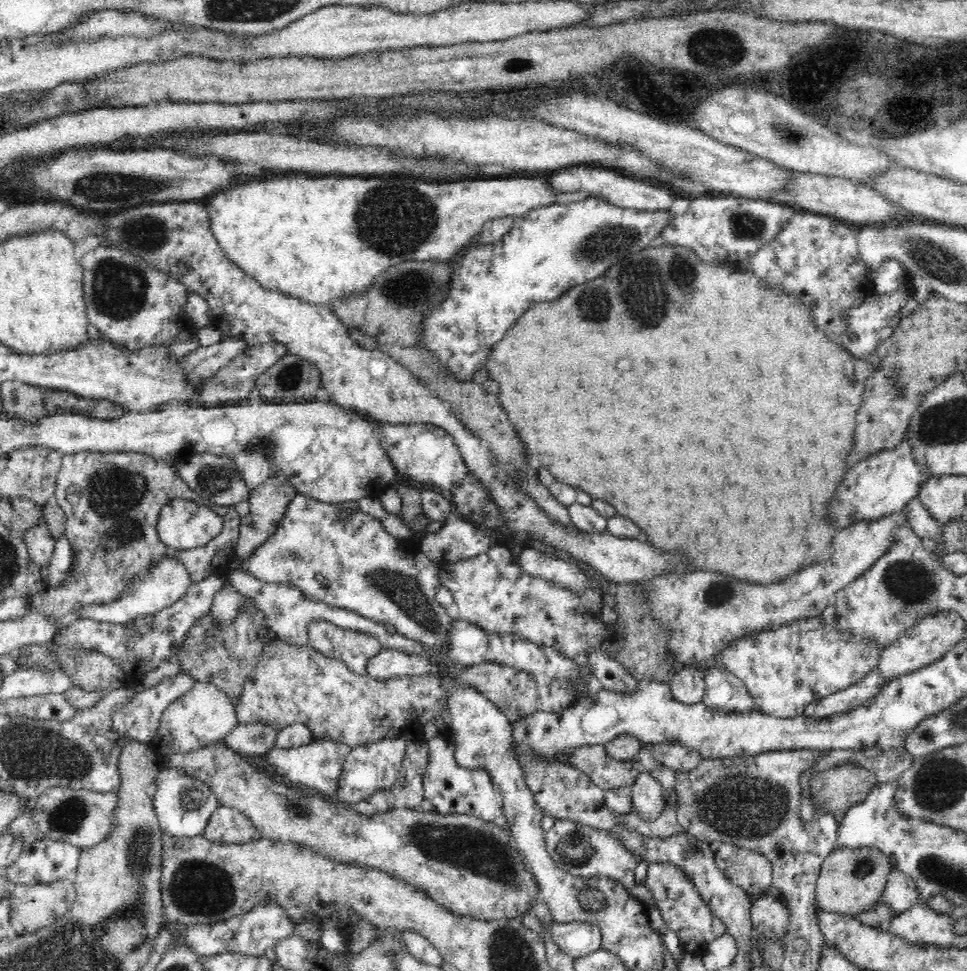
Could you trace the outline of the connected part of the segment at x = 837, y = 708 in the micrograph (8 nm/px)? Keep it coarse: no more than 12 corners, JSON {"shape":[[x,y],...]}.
{"shape":[[876,664],[858,682],[814,698],[805,715],[822,718],[866,705],[889,682]]}

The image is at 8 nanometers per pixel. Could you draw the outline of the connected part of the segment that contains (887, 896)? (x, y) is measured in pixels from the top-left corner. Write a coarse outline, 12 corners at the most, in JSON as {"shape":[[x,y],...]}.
{"shape":[[893,869],[882,901],[902,913],[918,900],[918,879]]}

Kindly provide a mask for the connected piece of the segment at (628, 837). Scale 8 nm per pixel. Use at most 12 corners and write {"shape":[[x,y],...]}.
{"shape":[[522,739],[509,748],[543,815],[600,829],[638,862],[648,838],[608,790]]}

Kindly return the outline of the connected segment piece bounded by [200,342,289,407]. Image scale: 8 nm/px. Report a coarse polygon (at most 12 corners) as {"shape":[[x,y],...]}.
{"shape":[[252,345],[224,366],[200,406],[243,403],[256,379],[289,353]]}

